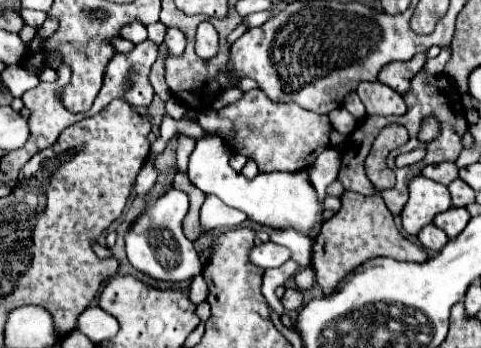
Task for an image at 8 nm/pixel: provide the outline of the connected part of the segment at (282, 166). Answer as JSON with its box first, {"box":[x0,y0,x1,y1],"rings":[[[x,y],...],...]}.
{"box":[219,89,333,173],"rings":[[[261,89],[247,91],[241,101],[227,105],[219,113],[237,125],[235,139],[227,141],[231,151],[255,157],[261,173],[293,173],[299,169],[309,169],[315,157],[329,147],[329,135],[333,131],[327,115],[319,115],[291,103],[275,103]]]}

